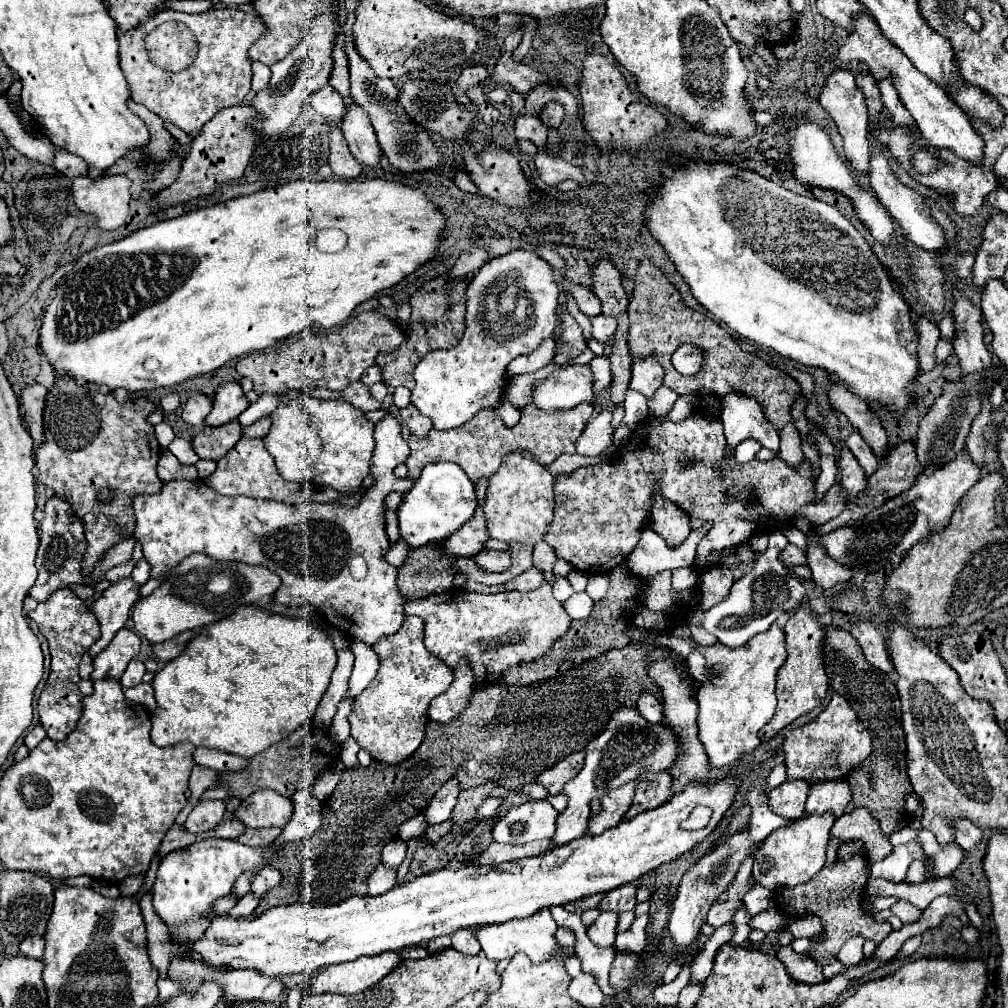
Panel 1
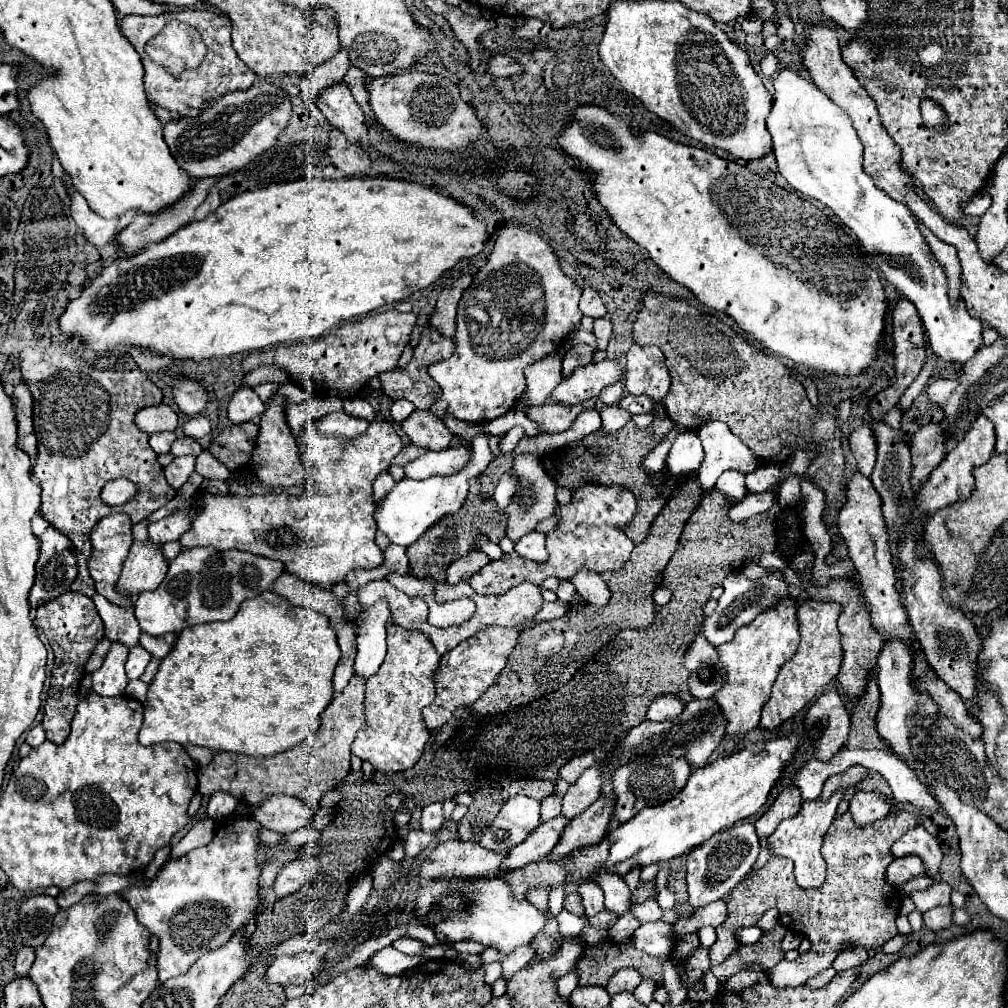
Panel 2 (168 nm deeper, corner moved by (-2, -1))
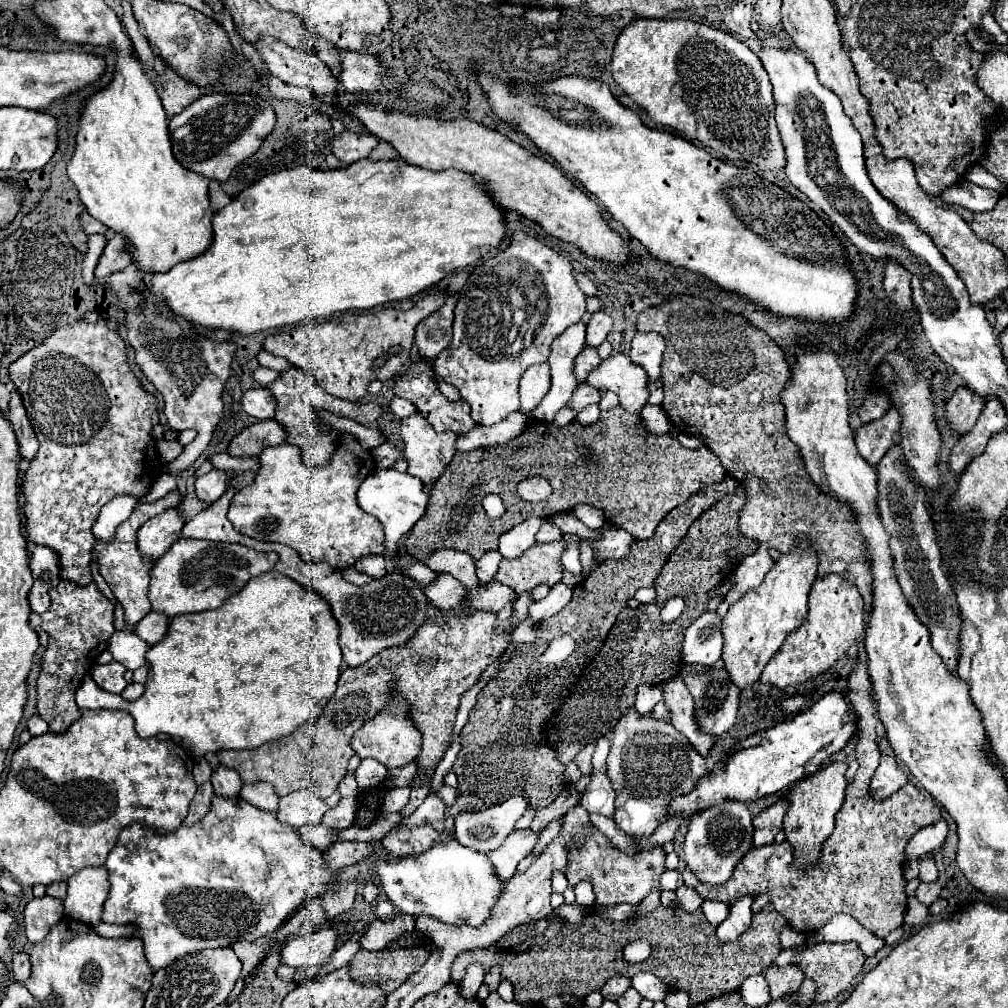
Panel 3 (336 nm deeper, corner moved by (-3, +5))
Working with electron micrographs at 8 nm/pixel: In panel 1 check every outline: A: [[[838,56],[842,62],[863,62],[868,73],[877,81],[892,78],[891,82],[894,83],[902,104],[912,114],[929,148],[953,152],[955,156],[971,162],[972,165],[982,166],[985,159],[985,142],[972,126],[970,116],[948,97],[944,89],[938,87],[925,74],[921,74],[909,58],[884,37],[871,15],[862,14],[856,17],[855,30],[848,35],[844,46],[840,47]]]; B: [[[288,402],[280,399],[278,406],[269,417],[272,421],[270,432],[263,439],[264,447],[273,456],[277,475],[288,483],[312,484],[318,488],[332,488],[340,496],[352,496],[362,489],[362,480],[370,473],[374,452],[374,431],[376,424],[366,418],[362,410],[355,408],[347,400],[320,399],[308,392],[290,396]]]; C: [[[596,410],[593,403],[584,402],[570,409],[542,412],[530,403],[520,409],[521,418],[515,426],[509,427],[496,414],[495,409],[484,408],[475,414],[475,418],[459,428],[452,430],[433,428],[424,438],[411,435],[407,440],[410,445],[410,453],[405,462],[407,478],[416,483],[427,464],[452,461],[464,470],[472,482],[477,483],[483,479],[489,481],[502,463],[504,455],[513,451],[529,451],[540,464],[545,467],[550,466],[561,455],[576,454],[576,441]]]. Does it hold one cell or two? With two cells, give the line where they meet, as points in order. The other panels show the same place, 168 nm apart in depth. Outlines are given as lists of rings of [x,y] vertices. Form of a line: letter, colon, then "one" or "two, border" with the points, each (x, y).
A: one
B: one
C: one

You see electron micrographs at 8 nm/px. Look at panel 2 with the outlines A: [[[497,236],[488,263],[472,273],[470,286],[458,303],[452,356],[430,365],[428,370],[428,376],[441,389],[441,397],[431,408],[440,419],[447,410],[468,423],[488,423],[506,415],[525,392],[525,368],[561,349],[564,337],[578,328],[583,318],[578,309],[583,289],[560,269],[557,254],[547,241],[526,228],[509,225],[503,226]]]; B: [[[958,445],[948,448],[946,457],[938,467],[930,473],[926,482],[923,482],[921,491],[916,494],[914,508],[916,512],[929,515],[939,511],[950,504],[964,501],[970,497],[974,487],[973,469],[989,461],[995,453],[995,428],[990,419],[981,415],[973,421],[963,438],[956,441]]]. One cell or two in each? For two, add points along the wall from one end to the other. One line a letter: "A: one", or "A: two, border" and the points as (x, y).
A: one
B: one

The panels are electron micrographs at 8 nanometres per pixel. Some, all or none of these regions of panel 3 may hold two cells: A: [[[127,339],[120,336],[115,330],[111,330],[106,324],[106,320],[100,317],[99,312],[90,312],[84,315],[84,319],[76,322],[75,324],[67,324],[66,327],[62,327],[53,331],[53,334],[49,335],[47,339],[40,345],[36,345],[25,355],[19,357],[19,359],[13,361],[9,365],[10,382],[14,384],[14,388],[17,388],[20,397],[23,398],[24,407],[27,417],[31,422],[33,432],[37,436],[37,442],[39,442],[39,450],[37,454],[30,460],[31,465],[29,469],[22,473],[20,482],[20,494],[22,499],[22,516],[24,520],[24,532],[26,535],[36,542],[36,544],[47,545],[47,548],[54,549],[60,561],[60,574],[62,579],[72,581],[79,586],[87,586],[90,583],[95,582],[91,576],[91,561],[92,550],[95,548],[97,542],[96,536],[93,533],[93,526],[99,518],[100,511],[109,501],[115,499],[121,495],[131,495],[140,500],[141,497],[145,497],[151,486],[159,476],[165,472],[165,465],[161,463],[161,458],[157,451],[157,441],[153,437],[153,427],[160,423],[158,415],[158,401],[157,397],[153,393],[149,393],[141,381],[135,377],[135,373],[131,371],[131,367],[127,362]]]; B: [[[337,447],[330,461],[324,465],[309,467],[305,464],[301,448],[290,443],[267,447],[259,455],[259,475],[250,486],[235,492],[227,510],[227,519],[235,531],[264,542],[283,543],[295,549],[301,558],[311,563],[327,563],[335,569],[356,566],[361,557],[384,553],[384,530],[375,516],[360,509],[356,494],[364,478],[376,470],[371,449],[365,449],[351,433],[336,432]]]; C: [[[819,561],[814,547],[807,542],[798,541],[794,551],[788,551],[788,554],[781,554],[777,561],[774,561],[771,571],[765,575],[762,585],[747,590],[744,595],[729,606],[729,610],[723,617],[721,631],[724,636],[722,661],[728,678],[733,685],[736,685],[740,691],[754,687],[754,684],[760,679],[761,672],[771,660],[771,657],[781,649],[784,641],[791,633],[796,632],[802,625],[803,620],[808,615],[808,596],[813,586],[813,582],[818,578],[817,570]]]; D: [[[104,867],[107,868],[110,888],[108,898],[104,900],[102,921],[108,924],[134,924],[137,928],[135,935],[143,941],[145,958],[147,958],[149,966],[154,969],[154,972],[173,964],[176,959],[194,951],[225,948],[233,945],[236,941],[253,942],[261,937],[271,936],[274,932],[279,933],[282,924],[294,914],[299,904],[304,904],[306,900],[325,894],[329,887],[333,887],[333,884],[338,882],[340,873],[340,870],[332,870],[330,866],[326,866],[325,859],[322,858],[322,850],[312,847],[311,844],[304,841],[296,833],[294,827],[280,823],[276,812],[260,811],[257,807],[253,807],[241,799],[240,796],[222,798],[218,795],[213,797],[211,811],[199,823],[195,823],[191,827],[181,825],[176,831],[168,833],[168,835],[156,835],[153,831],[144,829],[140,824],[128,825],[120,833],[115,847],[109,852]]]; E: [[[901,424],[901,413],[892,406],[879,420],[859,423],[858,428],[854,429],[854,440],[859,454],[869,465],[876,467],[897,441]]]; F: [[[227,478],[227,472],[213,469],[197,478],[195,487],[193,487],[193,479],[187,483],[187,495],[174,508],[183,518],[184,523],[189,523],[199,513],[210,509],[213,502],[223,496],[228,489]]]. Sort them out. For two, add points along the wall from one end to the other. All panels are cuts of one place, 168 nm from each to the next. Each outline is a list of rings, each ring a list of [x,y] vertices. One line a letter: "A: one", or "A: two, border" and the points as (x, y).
A: one
B: one
C: one
D: one
E: one
F: two, border (195, 487), (194, 492), (202, 500), (212, 502)

